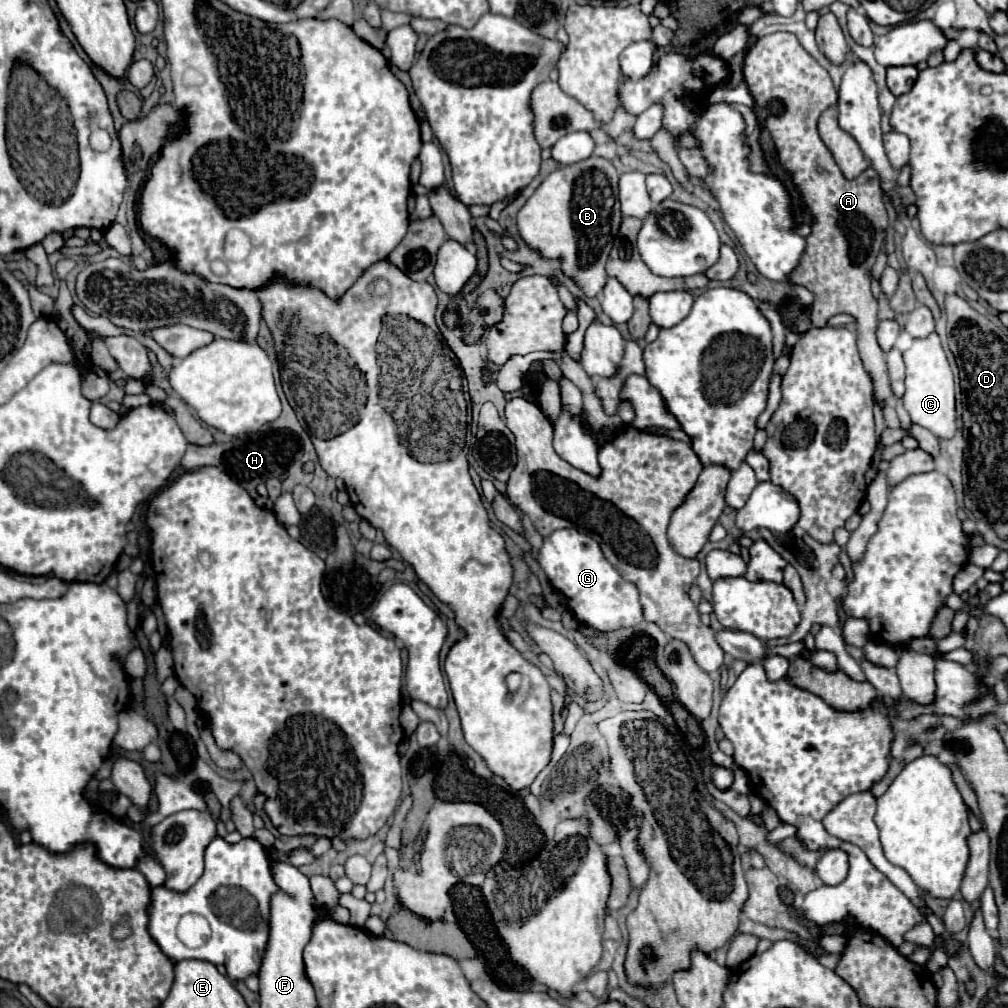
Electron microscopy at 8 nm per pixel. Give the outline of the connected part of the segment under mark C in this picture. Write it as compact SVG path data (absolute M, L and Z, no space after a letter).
M930 333L926 339L914 339L912 347L904 351L904 363L906 363L906 393L902 399L912 421L936 433L936 437L940 439L952 439L958 429L956 399L954 399L956 391L952 369L942 349L940 337L936 333Z

